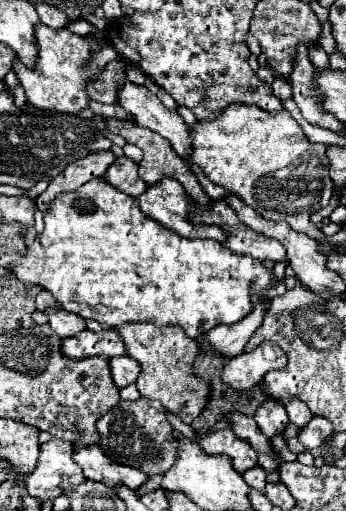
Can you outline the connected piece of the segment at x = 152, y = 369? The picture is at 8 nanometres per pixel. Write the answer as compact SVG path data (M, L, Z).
M122 324L116 332L124 340L126 356L140 364L140 376L136 380L138 392L144 398L162 402L164 408L176 414L184 424L192 424L202 412L210 392L210 386L192 374L192 362L198 354L196 340L188 338L180 326L158 328L154 324Z

